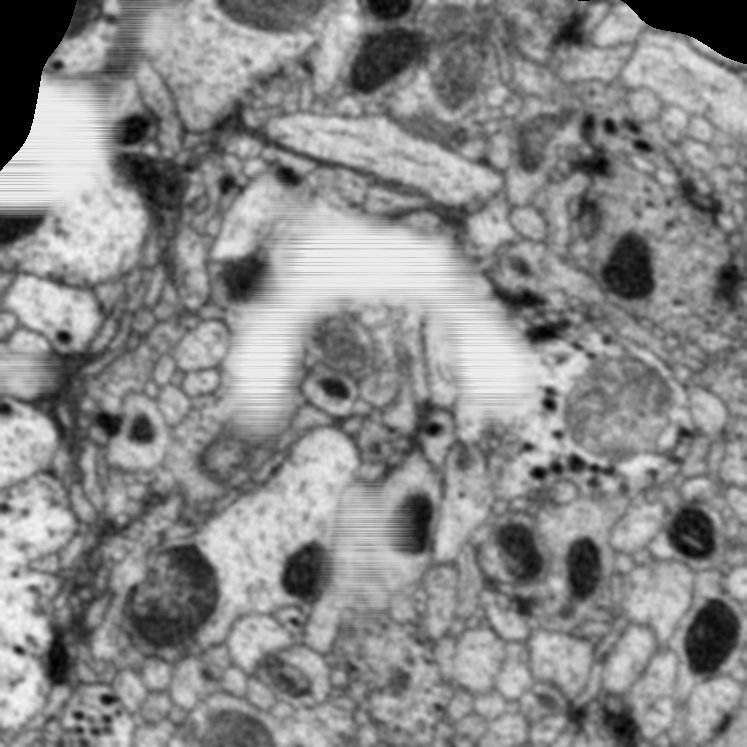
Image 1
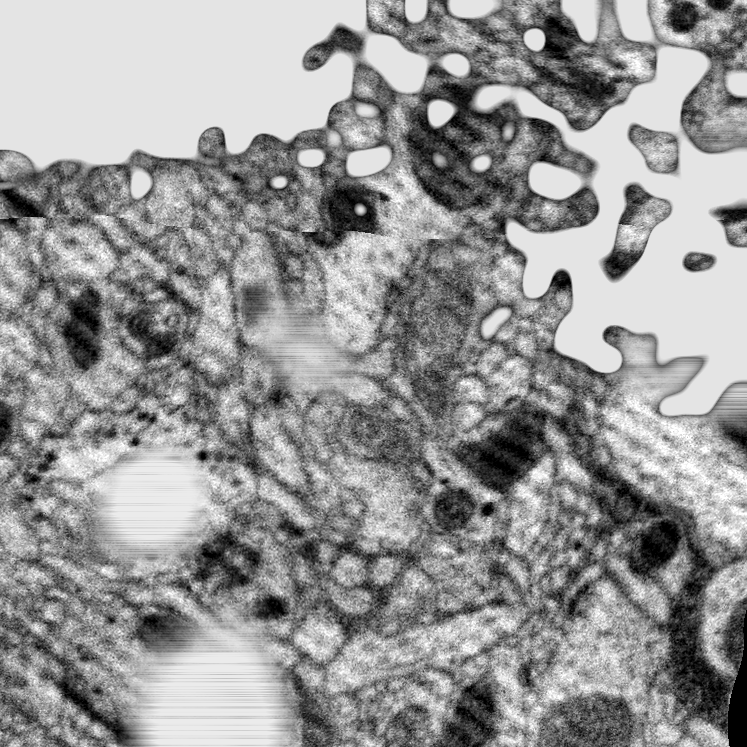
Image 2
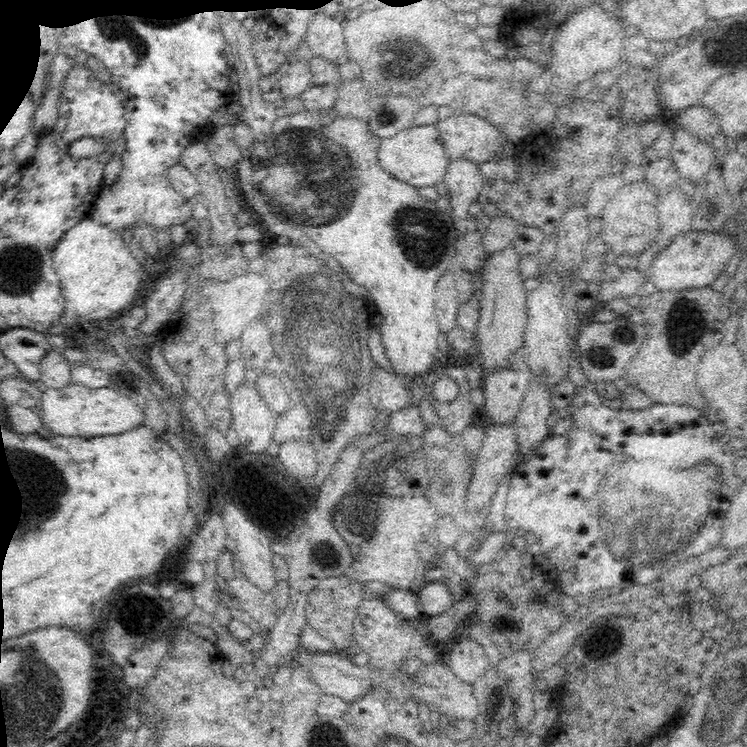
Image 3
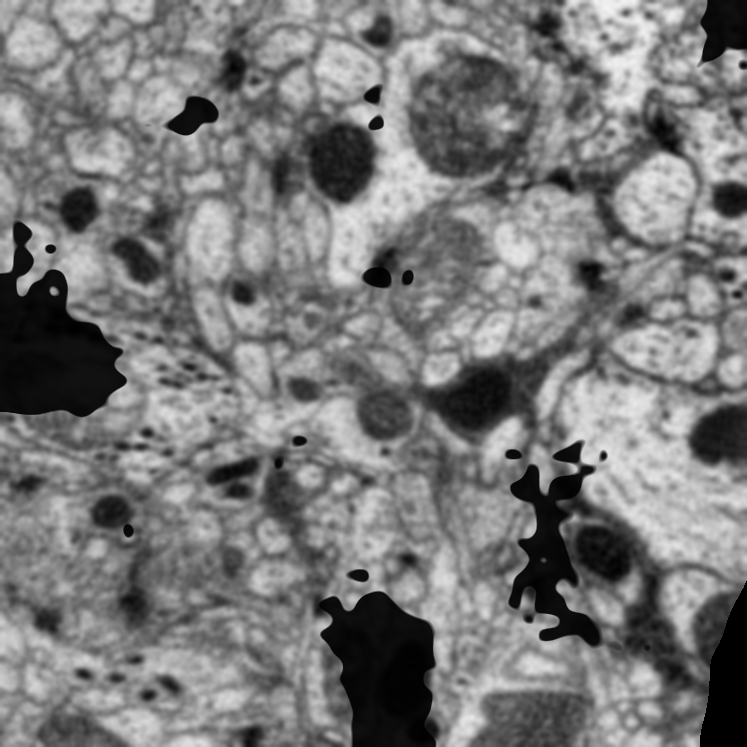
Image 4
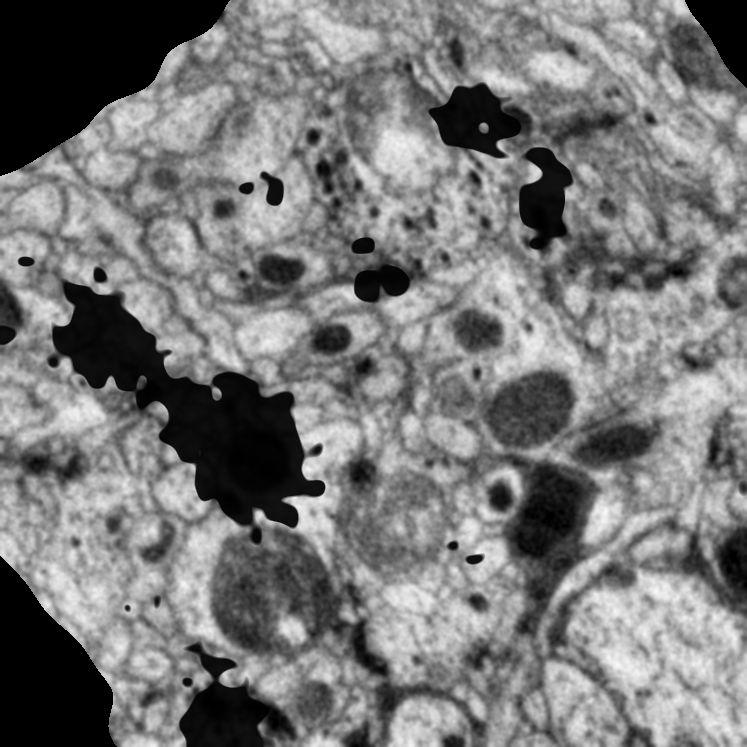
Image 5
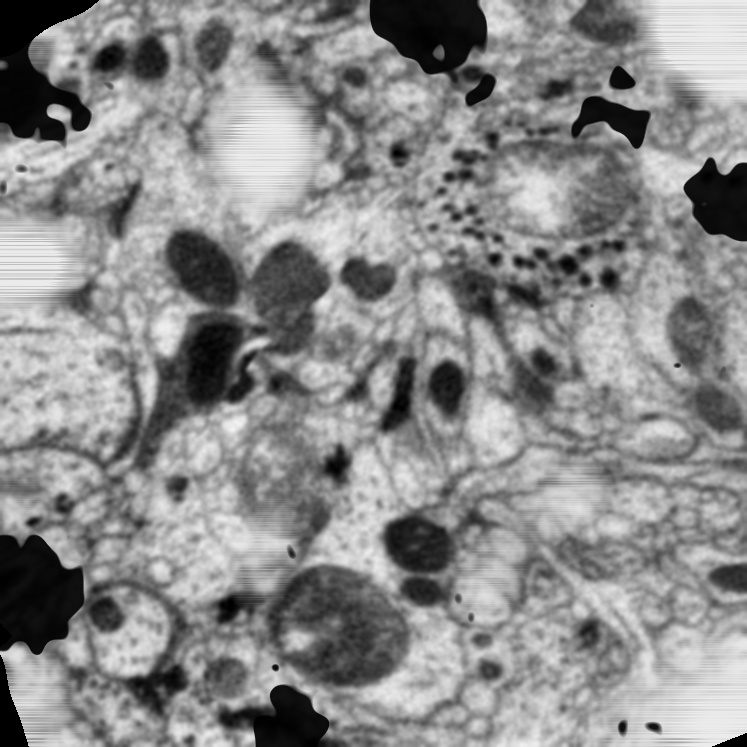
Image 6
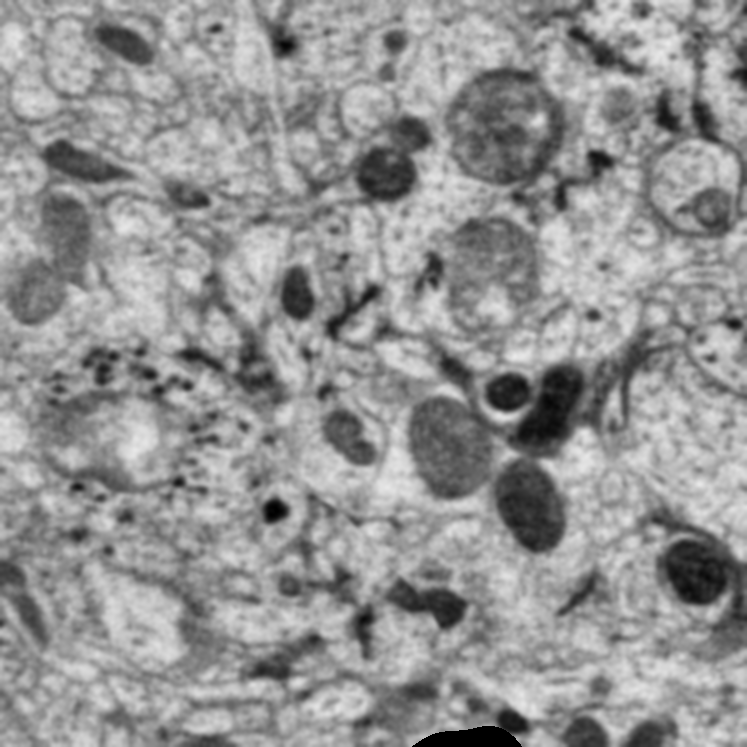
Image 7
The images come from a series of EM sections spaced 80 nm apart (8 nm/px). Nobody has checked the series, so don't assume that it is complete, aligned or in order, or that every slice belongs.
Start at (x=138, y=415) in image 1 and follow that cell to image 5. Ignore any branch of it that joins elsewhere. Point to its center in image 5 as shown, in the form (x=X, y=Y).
(x=413, y=595)

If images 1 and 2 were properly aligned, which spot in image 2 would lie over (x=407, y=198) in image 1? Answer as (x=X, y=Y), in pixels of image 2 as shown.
(x=399, y=615)

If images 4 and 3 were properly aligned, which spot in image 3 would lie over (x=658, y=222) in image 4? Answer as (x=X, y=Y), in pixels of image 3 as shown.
(x=95, y=294)

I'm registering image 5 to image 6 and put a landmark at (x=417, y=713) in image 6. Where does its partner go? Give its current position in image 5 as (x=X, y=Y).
(x=173, y=630)

